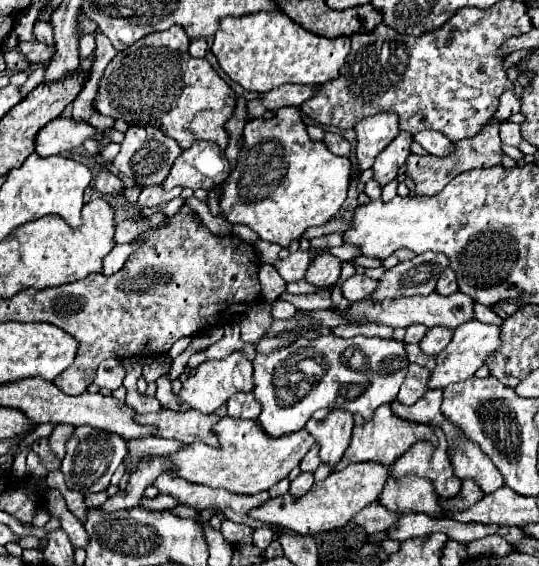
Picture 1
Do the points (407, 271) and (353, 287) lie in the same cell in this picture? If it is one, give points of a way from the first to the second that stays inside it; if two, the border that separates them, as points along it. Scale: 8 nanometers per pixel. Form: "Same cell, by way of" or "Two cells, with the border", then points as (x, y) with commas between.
Two cells, with the border (369, 299), (369, 297), (372, 297), (373, 291), (377, 290), (379, 280)

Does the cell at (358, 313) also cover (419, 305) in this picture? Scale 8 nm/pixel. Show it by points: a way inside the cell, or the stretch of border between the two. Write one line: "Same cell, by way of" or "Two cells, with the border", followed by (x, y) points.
Same cell, by way of (415, 314)

